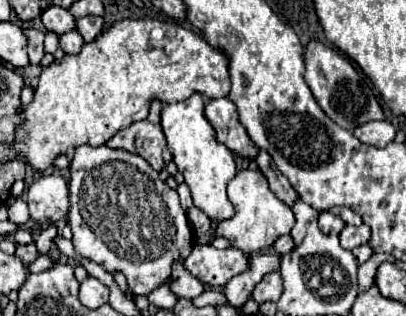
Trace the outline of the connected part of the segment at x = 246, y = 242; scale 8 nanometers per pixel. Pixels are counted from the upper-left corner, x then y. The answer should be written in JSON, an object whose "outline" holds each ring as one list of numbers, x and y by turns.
{"outline":[[244,169,244,171,236,173,236,177,230,181,230,187,228,187,228,199,234,207,234,215,216,225,216,235,228,239,232,243,232,247,242,249,242,253,246,253,246,255,272,247,274,241,280,235,290,233,290,229,294,225,292,209,270,191,268,181,260,171]]}

